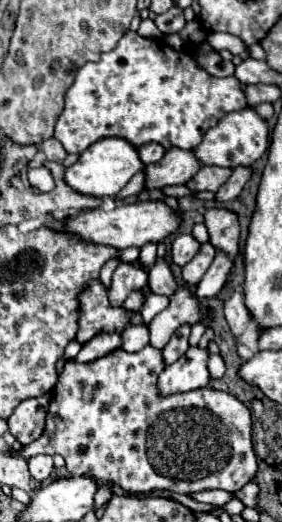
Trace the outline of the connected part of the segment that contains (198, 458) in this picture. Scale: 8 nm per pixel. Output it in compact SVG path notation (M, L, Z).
M150 344L134 354L114 350L88 364L66 362L50 396L48 422L42 436L16 454L22 454L26 460L36 454L60 454L66 460L70 476L94 476L112 482L126 492L148 492L154 488L180 494L240 490L258 470L258 458L252 448L250 410L232 394L210 386L162 398L156 382L164 368L162 352Z

